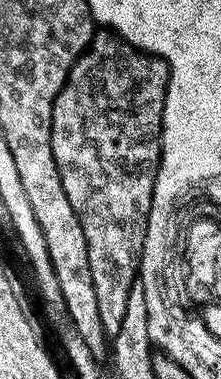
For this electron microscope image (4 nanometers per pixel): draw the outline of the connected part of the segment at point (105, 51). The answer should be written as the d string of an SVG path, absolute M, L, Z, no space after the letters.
M97 31L94 32L92 43L85 48L81 58L71 67L71 71L53 104L51 155L55 157L55 167L59 167L59 179L63 183L63 191L67 191L67 199L71 202L71 211L75 211L75 215L83 227L83 239L87 239L87 259L91 259L91 279L95 283L95 299L99 299L99 319L103 319L103 331L106 338L109 339L113 339L120 331L132 284L139 279L138 258L143 251L143 243L147 235L147 219L151 211L157 165L161 161L161 116L165 106L165 92L168 82L169 68L162 57L154 57L152 53L141 52L133 45L128 45L123 38L112 31Z

